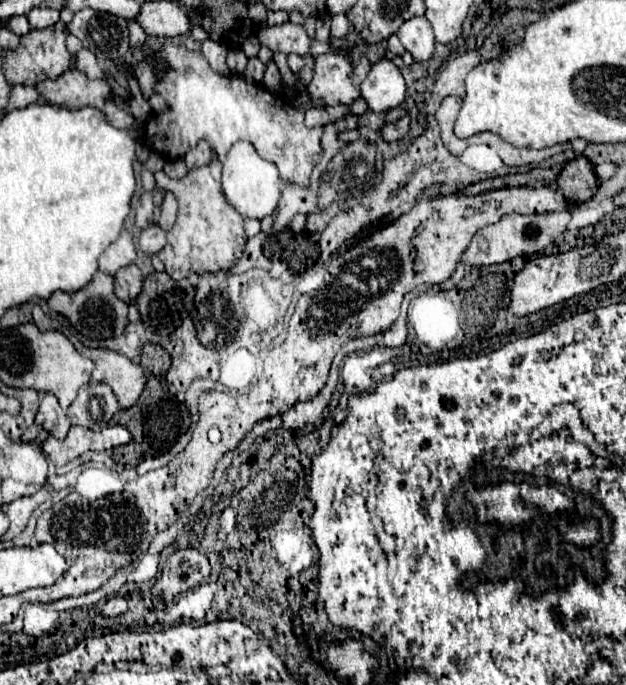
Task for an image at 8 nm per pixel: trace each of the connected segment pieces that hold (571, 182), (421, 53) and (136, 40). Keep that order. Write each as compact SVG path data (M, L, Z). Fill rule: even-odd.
M577 156L575 160L565 162L557 176L557 186L571 204L581 204L597 192L599 180L593 172L593 164L587 158Z
M411 18L405 20L399 26L397 32L401 44L405 46L407 52L411 52L411 56L419 62L429 60L435 48L435 36L431 30L431 24L425 18Z
M129 20L129 32L131 32L131 46L143 48L143 44L147 40L147 34L143 32L143 28L135 20Z

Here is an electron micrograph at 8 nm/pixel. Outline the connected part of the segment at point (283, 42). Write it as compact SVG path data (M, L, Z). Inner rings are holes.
M291 22L279 24L279 26L267 26L259 32L261 46L267 46L273 52L283 54L307 54L311 46L311 38L307 36L303 26L295 26Z

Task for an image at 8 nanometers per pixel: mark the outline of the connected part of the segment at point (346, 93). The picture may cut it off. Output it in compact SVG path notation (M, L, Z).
M321 54L315 58L313 80L307 86L311 104L317 108L353 104L361 94L351 82L351 62L341 54Z

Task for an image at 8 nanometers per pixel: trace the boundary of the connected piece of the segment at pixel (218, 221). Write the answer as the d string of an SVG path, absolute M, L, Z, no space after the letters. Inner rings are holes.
M215 160L203 168L195 168L183 178L165 178L163 172L155 174L157 186L175 194L179 212L171 232L167 232L167 244L157 254L165 264L165 272L175 278L187 278L189 274L205 274L217 270L229 270L243 254L247 242L243 234L243 216L227 204L221 192L221 162Z

